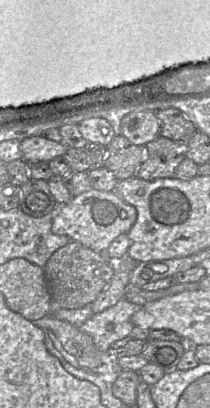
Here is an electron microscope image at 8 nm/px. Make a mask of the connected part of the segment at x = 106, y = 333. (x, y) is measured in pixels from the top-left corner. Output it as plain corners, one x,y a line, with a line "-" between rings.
122,298
115,305
94,314
79,329
92,337
100,351
107,352
115,342
130,334
134,327
132,316
140,307

